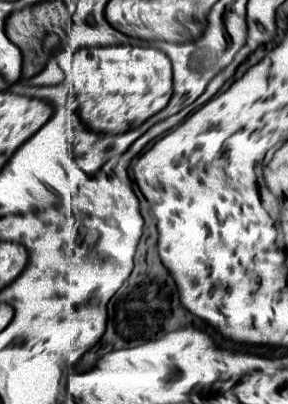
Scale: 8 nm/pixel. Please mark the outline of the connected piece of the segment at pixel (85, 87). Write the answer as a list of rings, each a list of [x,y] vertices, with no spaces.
[[[142,46],[84,48],[72,56],[74,94],[82,122],[100,134],[122,134],[158,114],[172,98],[172,62],[164,52]]]

